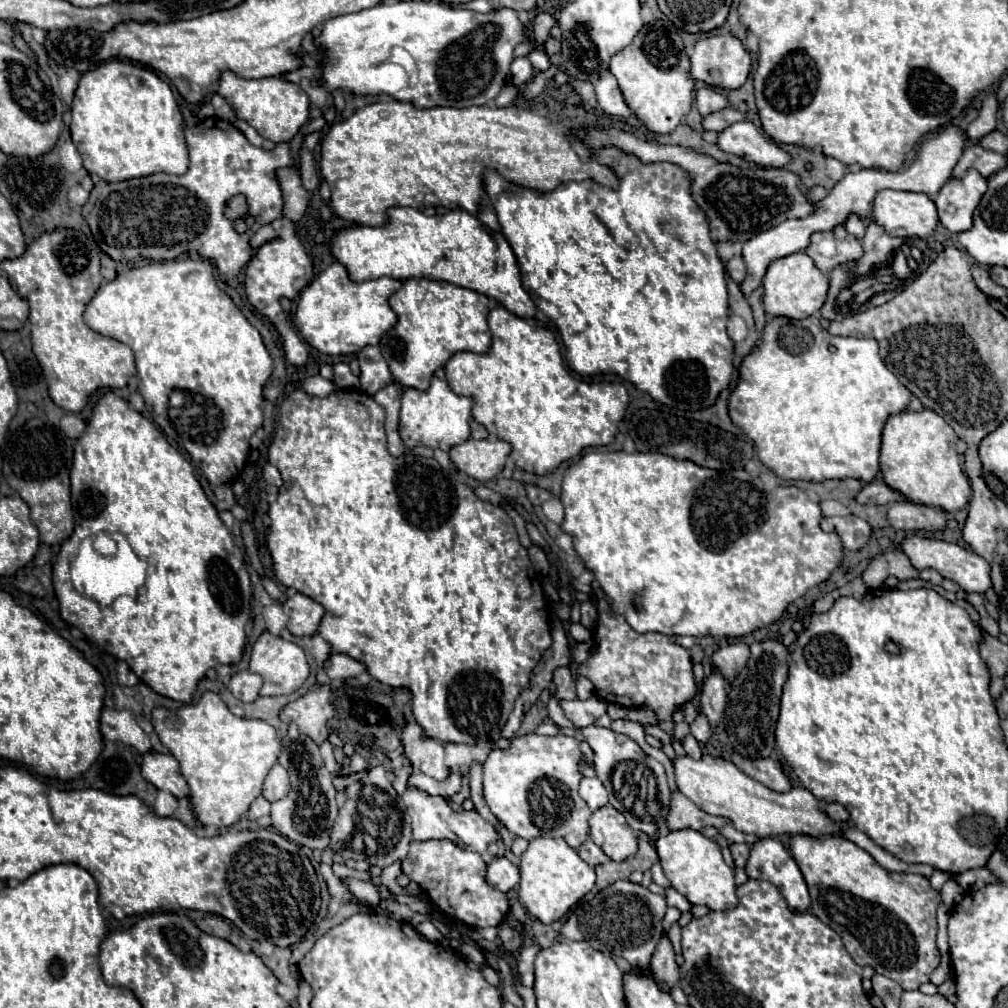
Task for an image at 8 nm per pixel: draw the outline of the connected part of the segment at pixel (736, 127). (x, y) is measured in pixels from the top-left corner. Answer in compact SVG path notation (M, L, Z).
M738 121L722 129L722 133L718 133L718 147L766 169L778 169L778 165L786 165L790 161L790 155L772 139L764 137L752 121Z

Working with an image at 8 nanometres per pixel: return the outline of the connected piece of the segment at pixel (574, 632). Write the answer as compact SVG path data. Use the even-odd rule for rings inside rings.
M572 623L570 629L568 629L568 635L570 635L574 641L586 641L586 639L592 637L592 633L590 633L586 627L582 627L580 623Z

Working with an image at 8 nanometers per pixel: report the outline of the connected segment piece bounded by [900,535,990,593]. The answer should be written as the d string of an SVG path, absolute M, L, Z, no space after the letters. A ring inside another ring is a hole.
M906 537L900 543L900 549L904 551L904 555L910 559L910 563L922 571L922 569L936 569L944 579L952 579L956 581L964 591L976 591L976 593L984 593L990 587L990 565L976 555L974 551L968 551L964 547L940 541L940 539L928 539L928 537Z

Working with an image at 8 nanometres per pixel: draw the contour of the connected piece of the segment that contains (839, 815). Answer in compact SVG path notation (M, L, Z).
M826 803L824 805L824 811L832 817L832 819L836 819L836 821L848 821L850 817L848 817L848 811L840 805L840 803Z

